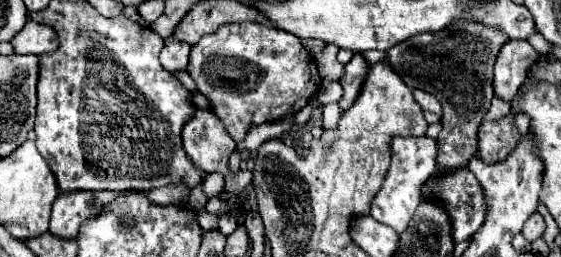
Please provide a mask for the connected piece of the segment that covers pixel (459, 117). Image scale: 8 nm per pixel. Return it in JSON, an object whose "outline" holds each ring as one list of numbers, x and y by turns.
{"outline":[[452,23,438,33,412,37,410,41,402,41,388,51,390,67,404,79,408,87,416,85,418,89,424,89,442,103,444,127,436,139,438,169,462,167,470,157,476,155,476,133,494,97,492,67,496,63,500,47,506,41,508,37,502,31,472,23]]}

